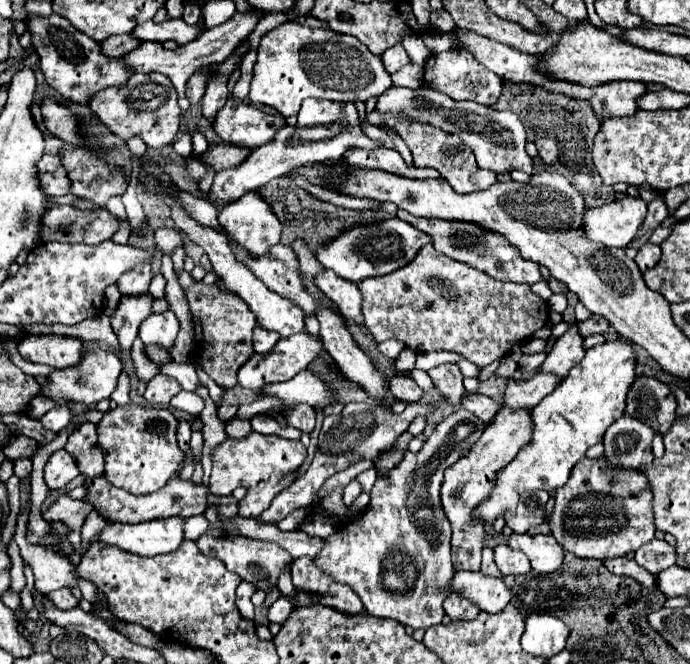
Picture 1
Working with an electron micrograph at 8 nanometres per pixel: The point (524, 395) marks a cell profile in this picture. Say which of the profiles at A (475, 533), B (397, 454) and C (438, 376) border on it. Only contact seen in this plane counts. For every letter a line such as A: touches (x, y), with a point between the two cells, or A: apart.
A: touches (517, 407)
B: apart
C: apart

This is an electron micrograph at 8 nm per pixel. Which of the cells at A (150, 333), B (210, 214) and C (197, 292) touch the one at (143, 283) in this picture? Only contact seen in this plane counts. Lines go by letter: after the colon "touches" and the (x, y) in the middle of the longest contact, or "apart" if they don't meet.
A: apart
B: apart
C: apart

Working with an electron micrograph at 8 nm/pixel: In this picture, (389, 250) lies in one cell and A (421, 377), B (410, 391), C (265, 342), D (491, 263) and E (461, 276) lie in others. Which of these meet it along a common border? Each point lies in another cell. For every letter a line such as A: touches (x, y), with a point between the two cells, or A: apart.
A: apart
B: apart
C: apart
D: touches (415, 227)
E: touches (398, 268)

